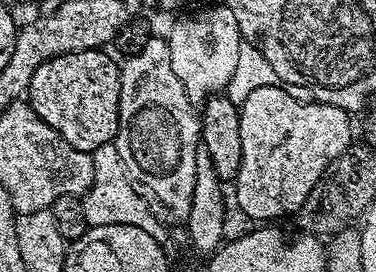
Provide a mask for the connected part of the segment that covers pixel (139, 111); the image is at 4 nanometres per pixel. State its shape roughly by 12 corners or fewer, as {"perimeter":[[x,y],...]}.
{"perimeter":[[165,36],[121,62],[113,144],[167,227],[192,211],[199,110]]}

